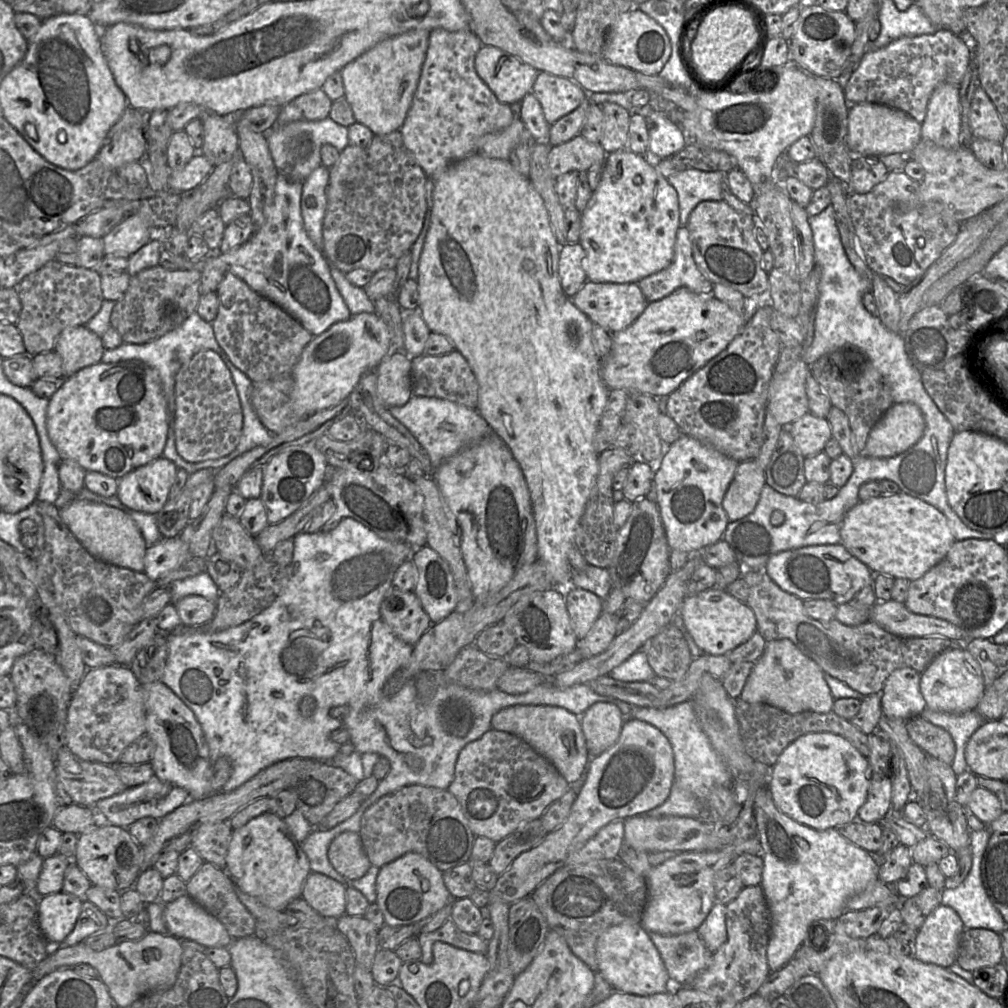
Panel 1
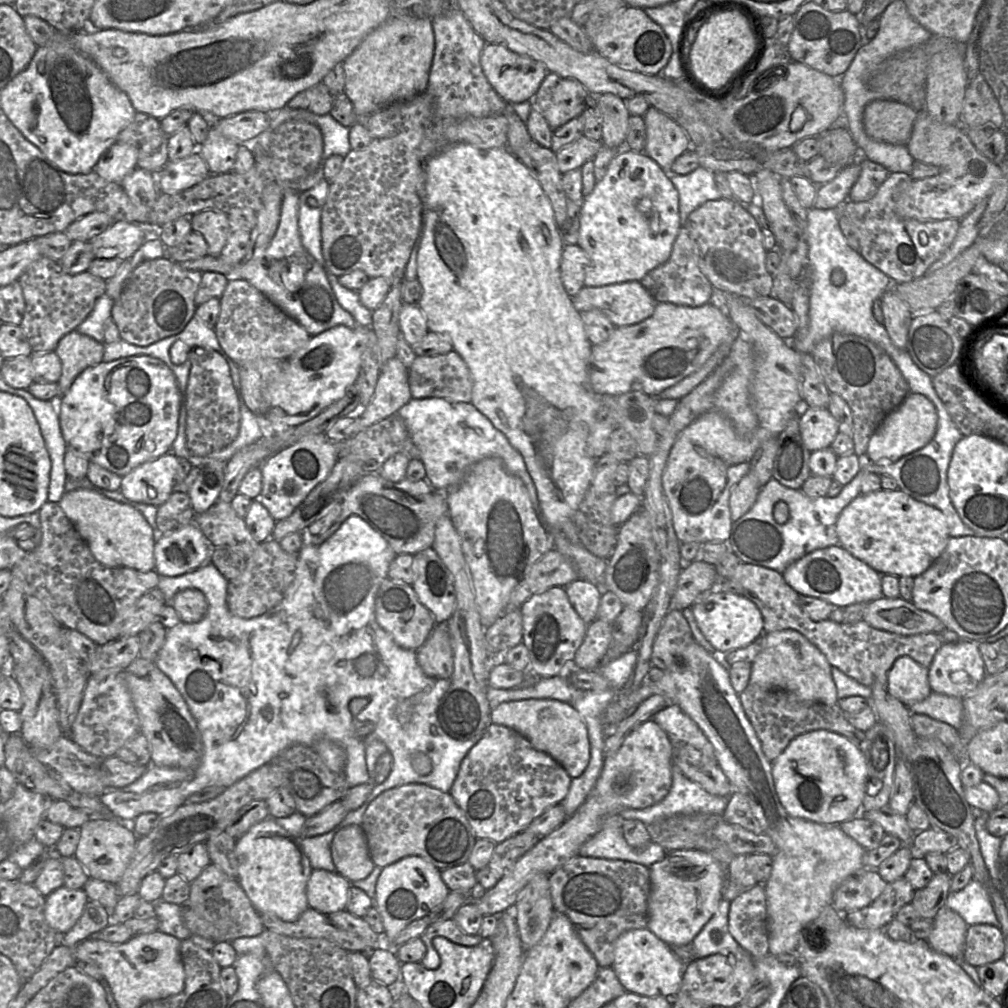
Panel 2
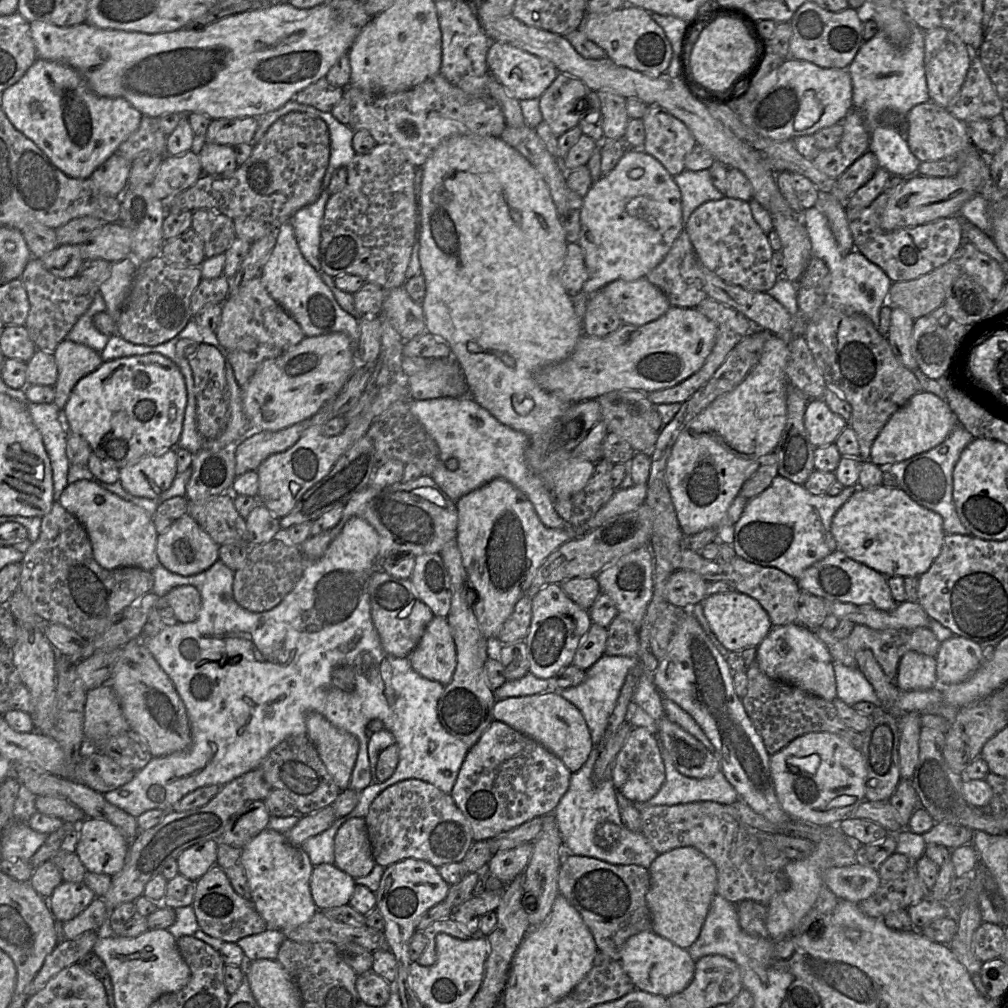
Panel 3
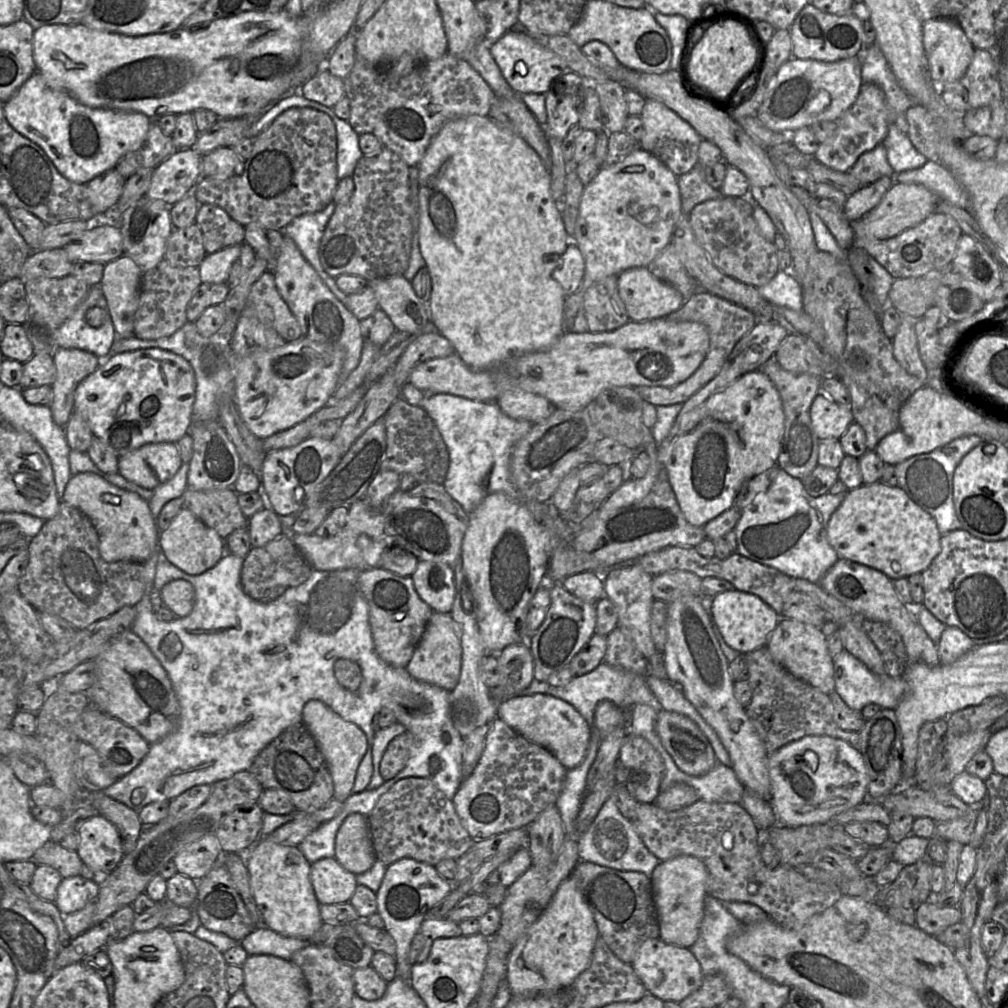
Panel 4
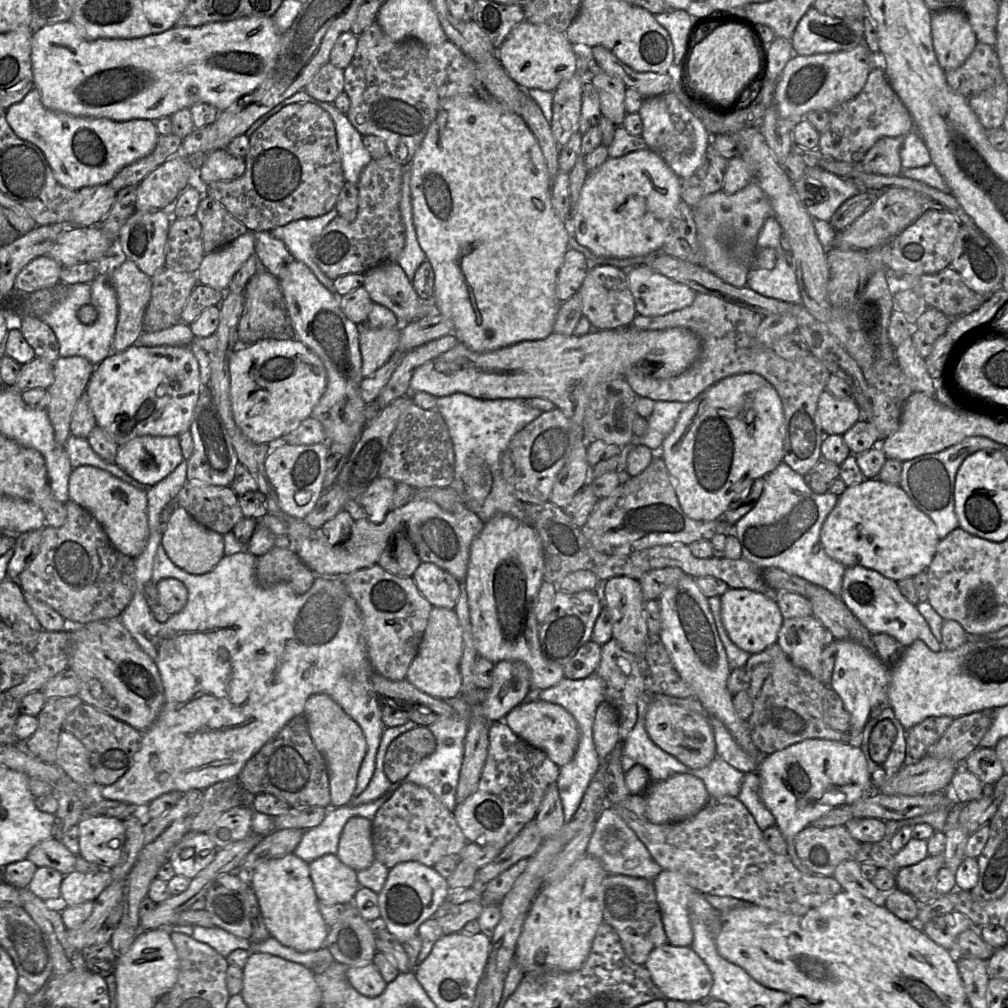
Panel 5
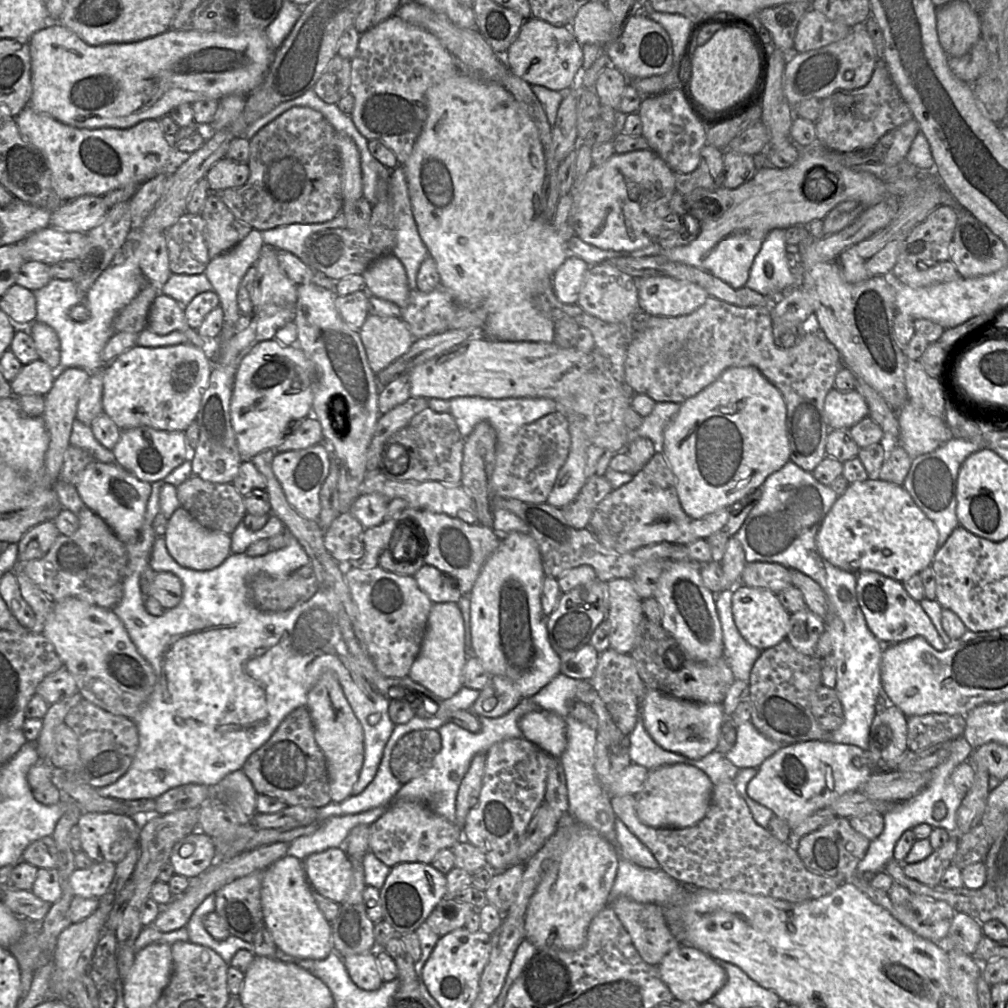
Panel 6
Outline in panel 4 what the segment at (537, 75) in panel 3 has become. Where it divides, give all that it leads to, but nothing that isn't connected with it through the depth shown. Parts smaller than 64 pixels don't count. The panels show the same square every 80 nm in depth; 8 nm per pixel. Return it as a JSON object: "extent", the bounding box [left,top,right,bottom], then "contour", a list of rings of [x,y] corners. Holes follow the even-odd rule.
{"extent":[490,29,571,94],"contour":[[[511,29],[505,33],[499,40],[490,43],[490,52],[501,70],[504,79],[507,81],[511,89],[519,94],[535,93],[546,94],[550,88],[551,83],[563,72],[571,71],[565,62],[565,60],[547,49],[538,40],[527,34],[522,30]]]}

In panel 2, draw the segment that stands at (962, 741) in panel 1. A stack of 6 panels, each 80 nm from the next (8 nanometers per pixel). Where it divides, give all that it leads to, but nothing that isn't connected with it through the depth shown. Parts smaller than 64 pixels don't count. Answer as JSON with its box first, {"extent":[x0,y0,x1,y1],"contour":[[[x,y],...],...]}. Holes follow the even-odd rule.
{"extent":[908,692,964,730],"contour":[[[931,692],[926,699],[910,705],[908,709],[911,714],[927,715],[957,730],[963,723],[964,707],[962,699],[957,697]]]}

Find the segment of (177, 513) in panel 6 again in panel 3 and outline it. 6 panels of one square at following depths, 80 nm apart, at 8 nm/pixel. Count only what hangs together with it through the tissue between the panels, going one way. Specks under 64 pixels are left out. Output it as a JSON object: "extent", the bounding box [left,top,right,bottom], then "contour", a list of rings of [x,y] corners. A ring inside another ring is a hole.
{"extent":[156,513,219,576],"contour":[[[186,513],[158,535],[156,552],[159,563],[166,569],[182,576],[190,576],[207,570],[218,560],[219,545]]]}

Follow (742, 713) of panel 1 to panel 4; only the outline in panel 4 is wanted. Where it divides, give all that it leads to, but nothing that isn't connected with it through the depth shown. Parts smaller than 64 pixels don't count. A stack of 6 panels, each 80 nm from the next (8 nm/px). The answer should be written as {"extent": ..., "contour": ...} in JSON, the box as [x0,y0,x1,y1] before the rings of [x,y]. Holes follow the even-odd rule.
{"extent":[745,646,860,754],"contour":[[[765,646],[747,653],[746,660],[752,696],[745,710],[768,754],[809,735],[838,738],[860,750],[859,733],[843,730],[834,721],[828,695],[778,664]]]}

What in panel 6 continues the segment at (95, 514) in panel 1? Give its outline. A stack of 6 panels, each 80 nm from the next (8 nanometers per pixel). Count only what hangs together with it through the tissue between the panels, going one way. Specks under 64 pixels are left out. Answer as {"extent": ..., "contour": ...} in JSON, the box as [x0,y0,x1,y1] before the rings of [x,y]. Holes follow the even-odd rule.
{"extent":[74,463,151,544],"contour":[[[90,463],[75,478],[74,484],[84,505],[100,516],[124,544],[134,543],[140,534],[151,483],[138,479],[117,463]]]}

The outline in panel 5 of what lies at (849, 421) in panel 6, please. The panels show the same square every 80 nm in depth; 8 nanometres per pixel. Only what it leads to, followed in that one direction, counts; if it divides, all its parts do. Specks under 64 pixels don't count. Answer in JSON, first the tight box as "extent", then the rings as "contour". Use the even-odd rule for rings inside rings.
{"extent":[817,390,862,435],"contour":[[[826,390],[819,396],[817,415],[825,435],[843,435],[862,418],[852,397],[839,399]]]}

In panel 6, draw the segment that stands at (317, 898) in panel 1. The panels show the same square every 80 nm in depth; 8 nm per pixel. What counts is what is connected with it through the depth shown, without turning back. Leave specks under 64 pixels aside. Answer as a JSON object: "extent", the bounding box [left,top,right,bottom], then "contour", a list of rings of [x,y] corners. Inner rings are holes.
{"extent":[303,847,352,903],"contour":[[[342,847],[313,853],[303,862],[311,888],[336,903],[344,901],[351,885],[352,865]]]}

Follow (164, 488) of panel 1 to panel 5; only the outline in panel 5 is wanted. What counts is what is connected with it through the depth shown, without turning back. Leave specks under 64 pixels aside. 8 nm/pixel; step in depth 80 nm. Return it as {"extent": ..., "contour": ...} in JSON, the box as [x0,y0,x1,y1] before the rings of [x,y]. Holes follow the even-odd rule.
{"extent":[115,436,184,486],"contour":[[[140,436],[118,446],[115,463],[138,482],[152,486],[184,459],[178,436]]]}

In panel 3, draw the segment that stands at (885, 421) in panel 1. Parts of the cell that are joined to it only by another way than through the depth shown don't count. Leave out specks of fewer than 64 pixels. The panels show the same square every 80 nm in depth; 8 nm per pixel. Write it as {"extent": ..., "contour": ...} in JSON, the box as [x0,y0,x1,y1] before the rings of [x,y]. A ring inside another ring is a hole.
{"extent":[869,391,957,465],"contour":[[[920,391],[889,418],[872,443],[869,461],[876,465],[890,465],[926,452],[942,443],[957,424],[957,417],[945,400]]]}

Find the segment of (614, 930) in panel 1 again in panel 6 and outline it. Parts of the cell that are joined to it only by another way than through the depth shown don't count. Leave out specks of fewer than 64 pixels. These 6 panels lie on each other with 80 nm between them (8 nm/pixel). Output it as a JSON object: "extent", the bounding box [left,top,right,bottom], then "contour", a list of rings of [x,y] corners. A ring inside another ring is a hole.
{"extent":[657,944,727,1004],"contour":[[[681,944],[671,950],[657,967],[662,981],[668,986],[676,1002],[694,1000],[703,1004],[727,982],[724,968],[715,959],[689,944]]]}

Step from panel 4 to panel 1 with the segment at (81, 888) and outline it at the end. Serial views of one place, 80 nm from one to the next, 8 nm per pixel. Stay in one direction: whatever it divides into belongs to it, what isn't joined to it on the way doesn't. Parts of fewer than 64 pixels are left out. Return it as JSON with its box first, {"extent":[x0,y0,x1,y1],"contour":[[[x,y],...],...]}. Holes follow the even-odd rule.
{"extent":[38,891,83,946],"contour":[[[63,891],[39,898],[38,922],[52,946],[60,946],[72,932],[83,900]]]}

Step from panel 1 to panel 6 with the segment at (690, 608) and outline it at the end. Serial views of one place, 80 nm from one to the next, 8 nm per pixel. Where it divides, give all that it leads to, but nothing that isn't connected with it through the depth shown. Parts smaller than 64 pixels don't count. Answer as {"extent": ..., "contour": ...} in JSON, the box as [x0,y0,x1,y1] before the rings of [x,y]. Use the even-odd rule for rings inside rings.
{"extent":[732,585,790,651],"contour":[[[736,585],[732,596],[732,614],[741,636],[761,651],[786,638],[790,613],[783,607],[777,594],[768,589]]]}

